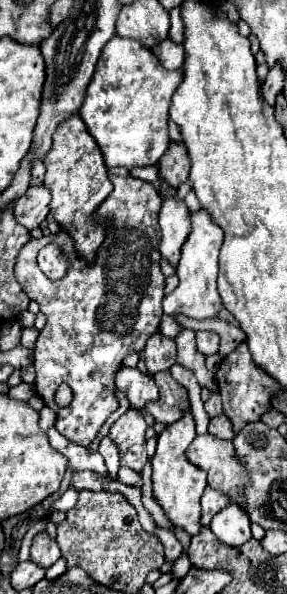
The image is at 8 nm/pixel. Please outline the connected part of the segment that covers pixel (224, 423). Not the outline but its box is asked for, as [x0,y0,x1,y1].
[208,414,236,440]

